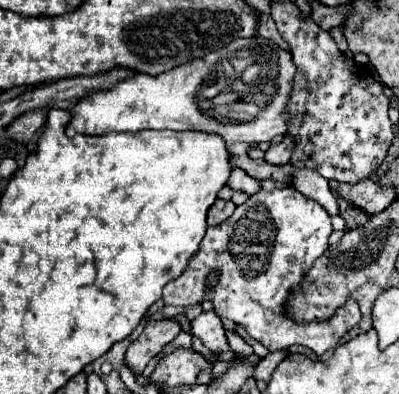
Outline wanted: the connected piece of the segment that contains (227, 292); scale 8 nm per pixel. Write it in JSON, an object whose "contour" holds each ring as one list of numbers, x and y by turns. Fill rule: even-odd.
{"contour":[[291,187,273,189,273,191,261,189,259,193,251,195,243,205,235,207,235,213,229,219,225,219,215,227,207,227,207,233,199,245,199,253,193,255,193,259,189,259,185,271,177,279,165,285,163,301,165,305,177,305,177,307,201,303,201,301,213,301,215,313,219,317,227,317,233,323,241,323,247,329,247,333,259,343,263,343,269,351,281,351,291,345,305,345,311,351,315,351,315,355,321,357,325,351,337,347,339,339,359,323,361,319,359,305,355,301,347,301,347,305,343,305,331,321,303,325,303,323,295,323,285,315,283,301,287,299,289,291,301,283,305,269,309,269,309,265,313,265,313,261,321,257,321,253,329,247,327,239,331,231,333,231,331,217,319,203,303,197,299,191],[211,273,217,275,217,283,213,287,207,285,207,277]]}

